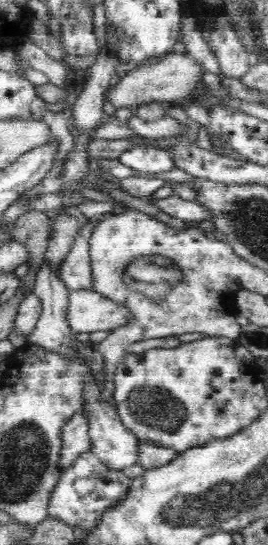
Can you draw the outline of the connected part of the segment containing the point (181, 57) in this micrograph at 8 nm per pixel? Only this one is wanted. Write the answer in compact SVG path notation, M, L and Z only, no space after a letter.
M170 52L166 57L135 67L124 77L112 83L104 101L111 102L117 110L128 106L135 108L152 101L168 101L172 104L192 95L200 87L202 79L204 79L202 65L194 61L190 54Z

